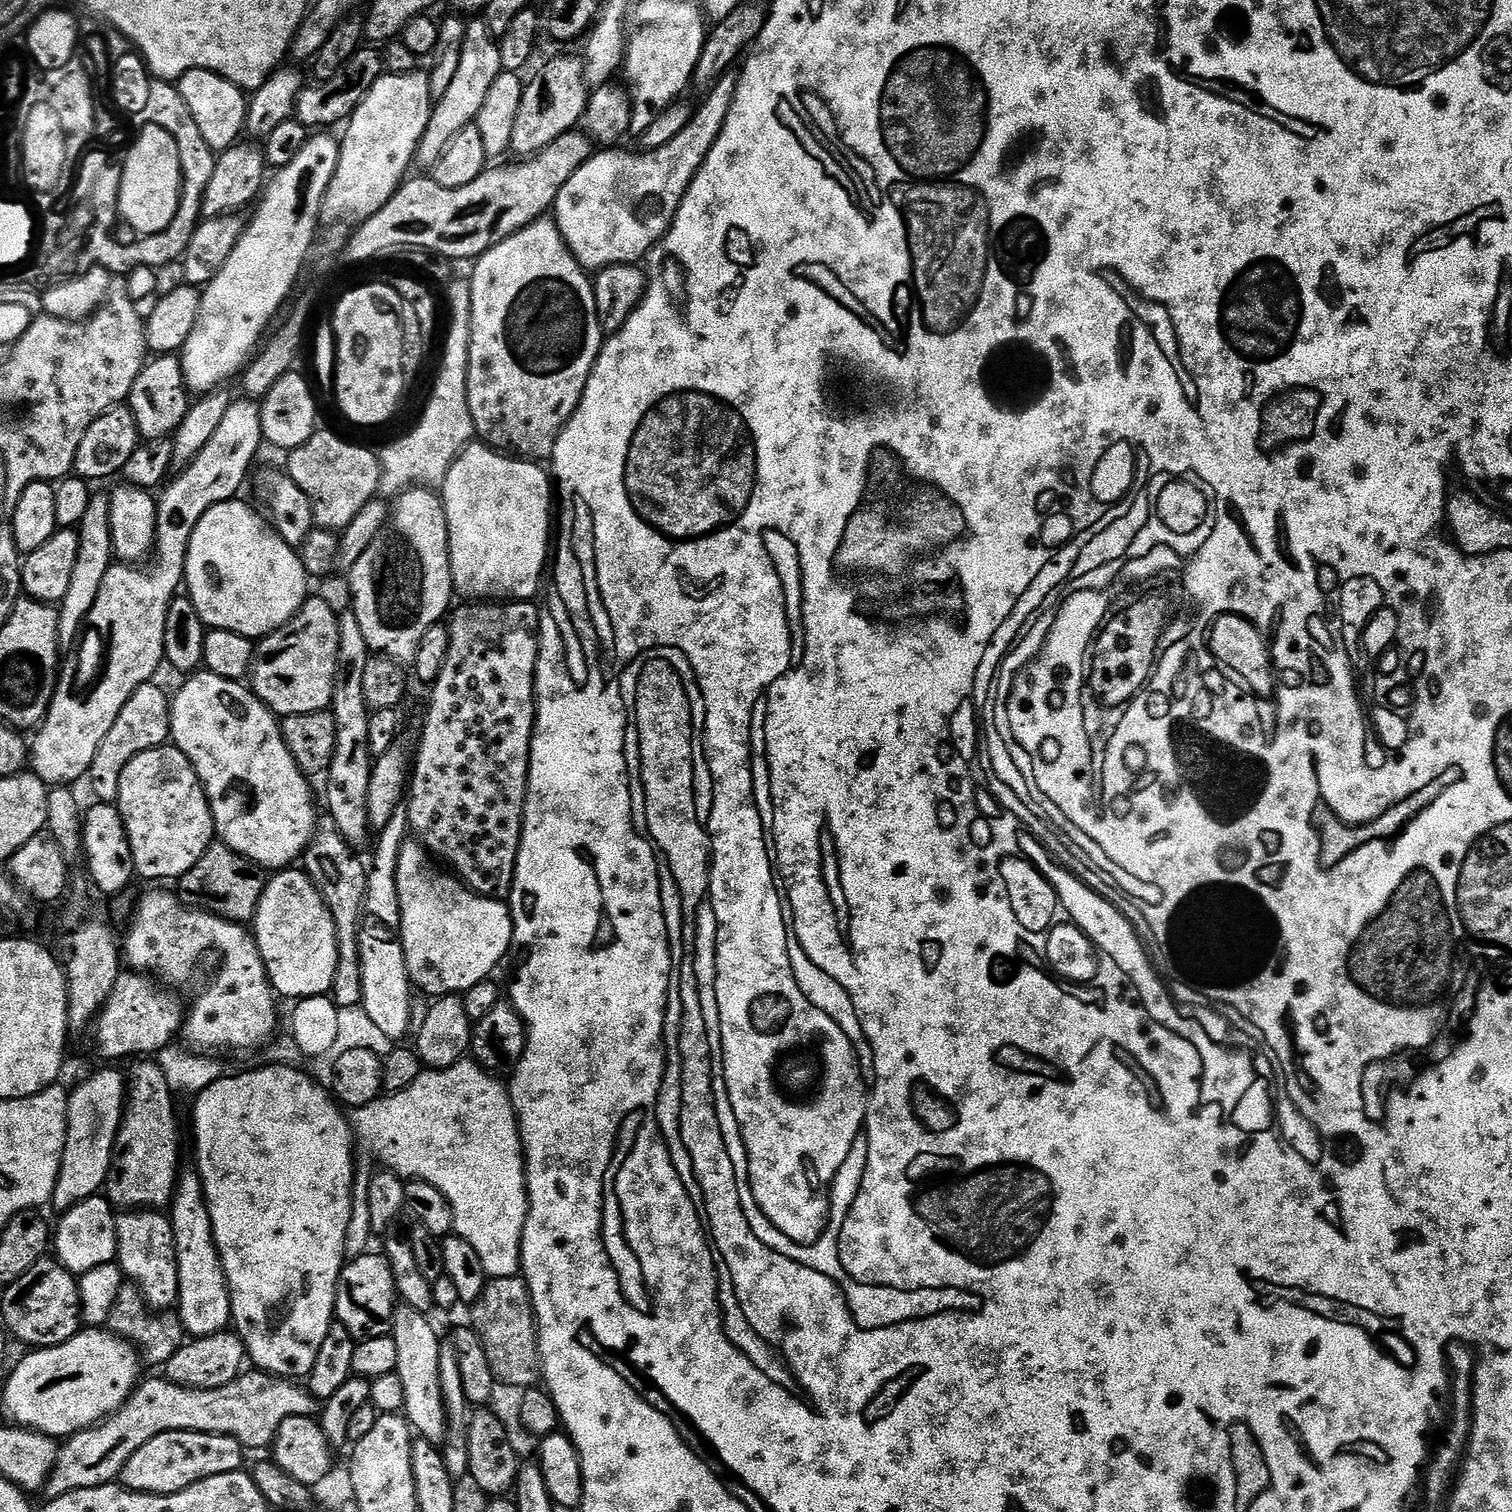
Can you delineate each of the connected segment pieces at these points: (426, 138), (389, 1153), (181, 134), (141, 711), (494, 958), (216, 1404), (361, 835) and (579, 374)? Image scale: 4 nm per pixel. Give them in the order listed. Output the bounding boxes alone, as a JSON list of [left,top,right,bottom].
[[415,18,502,170],[354,1058,528,1280],[108,88,217,274],[90,682,172,802],[396,842,512,998],[43,1370,318,1500],[324,610,374,850],[468,218,606,461]]

